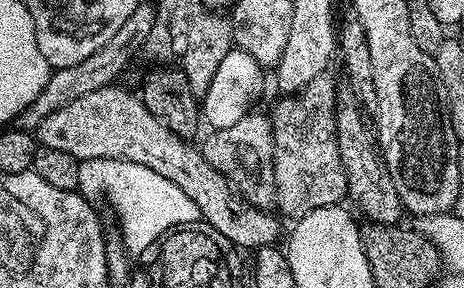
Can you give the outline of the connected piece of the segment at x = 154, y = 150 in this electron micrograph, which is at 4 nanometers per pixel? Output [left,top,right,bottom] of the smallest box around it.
[34,83,281,251]

